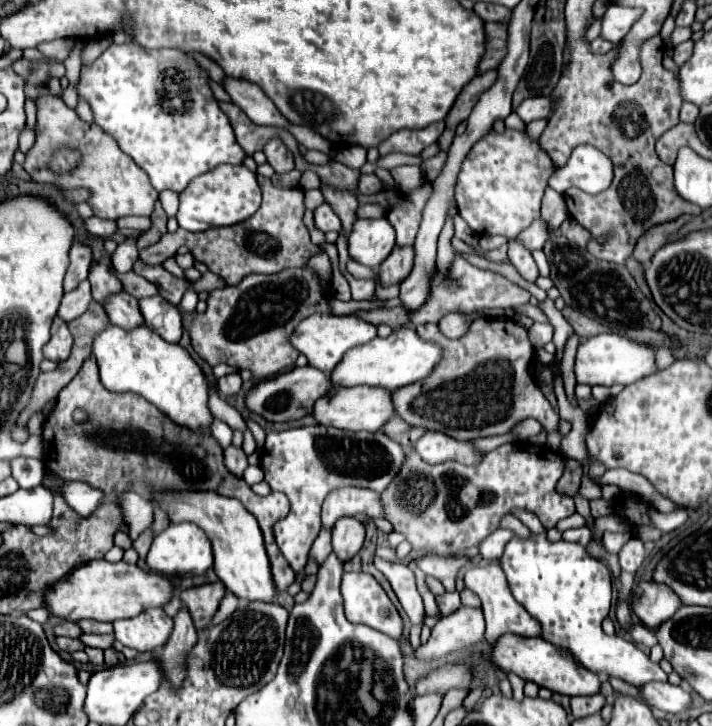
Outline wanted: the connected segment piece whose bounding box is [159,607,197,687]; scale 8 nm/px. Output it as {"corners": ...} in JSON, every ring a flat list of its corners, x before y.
{"corners":[[181,607,181,611,175,615,173,633,171,633,167,645,159,653,159,659,167,671,167,677,175,687,179,687,181,681,185,679,183,659,195,643,197,643,197,629,193,627,187,607]]}

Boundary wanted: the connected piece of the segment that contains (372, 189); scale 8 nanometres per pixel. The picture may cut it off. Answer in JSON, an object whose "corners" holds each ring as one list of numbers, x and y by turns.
{"corners":[[361,175,359,179,359,191,365,193,365,195,371,195,371,193,379,193,383,189,383,183,377,175]]}

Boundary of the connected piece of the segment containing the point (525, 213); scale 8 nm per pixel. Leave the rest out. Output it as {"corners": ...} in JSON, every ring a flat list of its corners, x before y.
{"corners":[[505,127,503,133,497,133,491,129,471,147,469,155,465,157,461,165,461,173,455,185,455,199,457,199,459,215,467,221,467,225,475,233,503,235,507,239,515,239,523,229,527,229,539,217,541,199,547,189,549,175,553,175,553,171,557,171,557,165,549,159,549,155,545,155,545,151,541,151,539,141,531,139,525,131]]}

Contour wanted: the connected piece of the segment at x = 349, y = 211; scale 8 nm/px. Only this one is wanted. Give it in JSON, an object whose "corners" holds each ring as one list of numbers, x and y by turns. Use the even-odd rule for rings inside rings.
{"corners":[[321,187,321,191,323,191,323,195,325,195,325,201,327,201,327,203,333,207,333,211,339,215,345,233,349,233,353,221,357,219,355,209,359,207,355,195,349,193,349,191,337,191,337,189,333,191,331,187]]}

